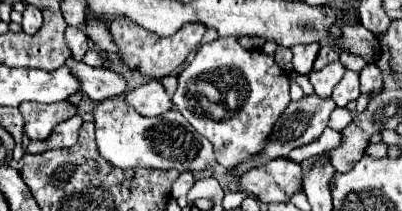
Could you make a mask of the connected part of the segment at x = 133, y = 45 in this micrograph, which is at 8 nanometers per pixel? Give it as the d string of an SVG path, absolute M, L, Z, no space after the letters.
M119 17L119 19L111 21L109 33L113 35L113 41L115 41L117 49L119 49L121 63L125 63L133 71L141 71L147 77L161 79L165 75L171 75L181 63L185 63L187 55L197 49L197 45L201 43L201 37L205 33L205 25L203 23L187 23L175 35L171 35L171 37L159 37L159 35L143 29L141 25L133 23L131 19Z

